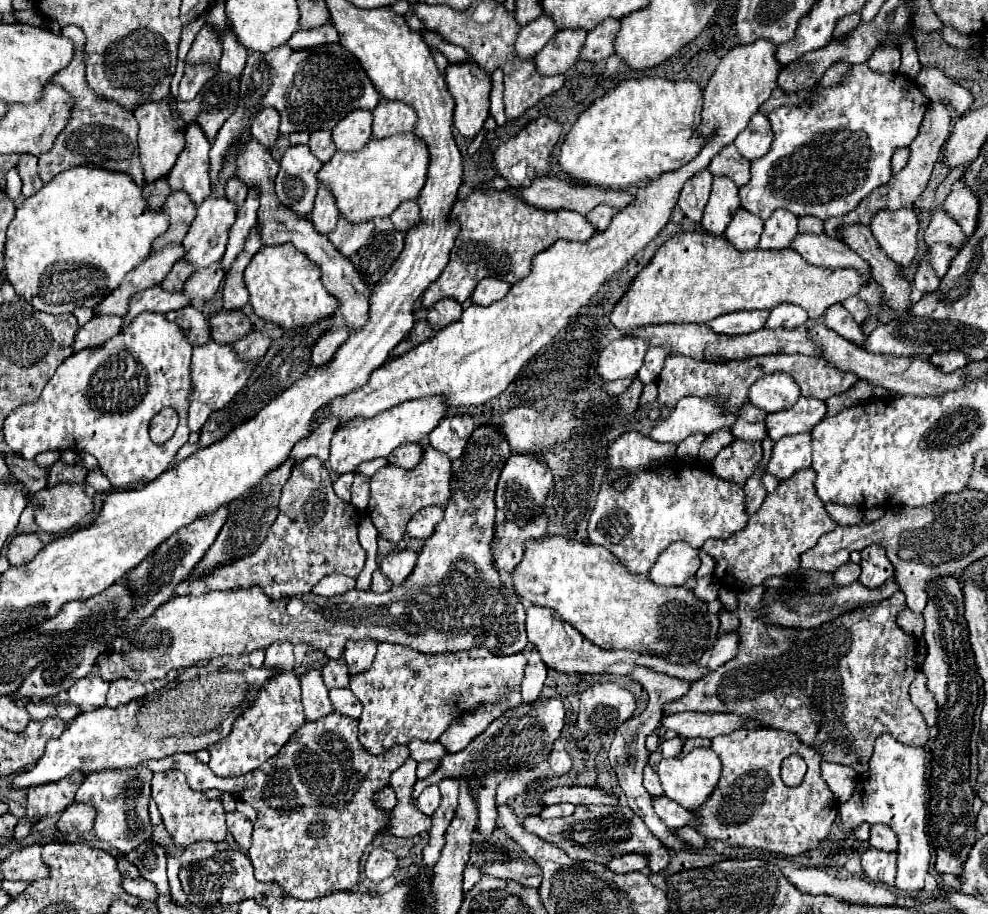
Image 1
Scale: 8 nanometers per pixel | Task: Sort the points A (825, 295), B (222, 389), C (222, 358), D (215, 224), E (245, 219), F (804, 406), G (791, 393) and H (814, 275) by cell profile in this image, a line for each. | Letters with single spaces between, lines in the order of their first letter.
A H
B C
D
E
F
G

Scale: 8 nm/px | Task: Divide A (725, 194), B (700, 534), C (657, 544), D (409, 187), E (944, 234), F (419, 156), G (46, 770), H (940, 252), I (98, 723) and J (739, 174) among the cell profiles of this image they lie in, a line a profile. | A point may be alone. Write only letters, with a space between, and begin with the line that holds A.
A
B C
D F
E
G I
H
J

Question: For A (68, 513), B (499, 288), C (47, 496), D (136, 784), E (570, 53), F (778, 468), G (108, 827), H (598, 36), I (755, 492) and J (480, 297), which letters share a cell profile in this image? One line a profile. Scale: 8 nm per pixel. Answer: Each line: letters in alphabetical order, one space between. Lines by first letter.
A C
B J
D G
E
F
H
I

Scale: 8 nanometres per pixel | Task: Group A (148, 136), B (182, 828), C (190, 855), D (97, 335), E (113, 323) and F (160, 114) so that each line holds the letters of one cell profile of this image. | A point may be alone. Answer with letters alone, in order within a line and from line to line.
A F
B
C
D E

